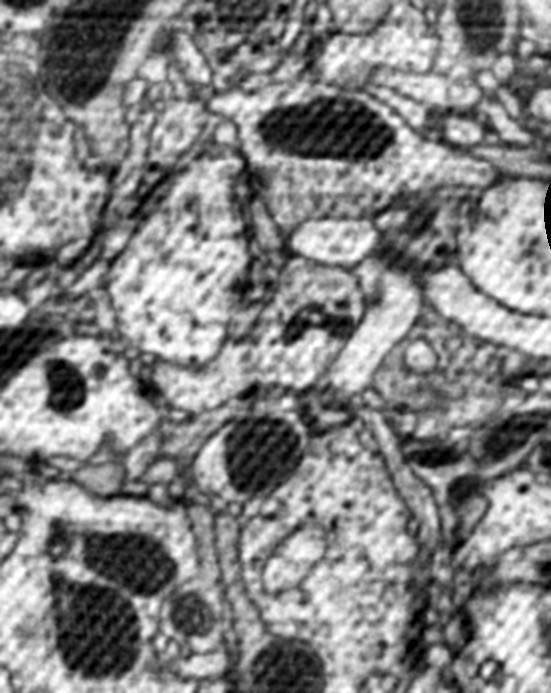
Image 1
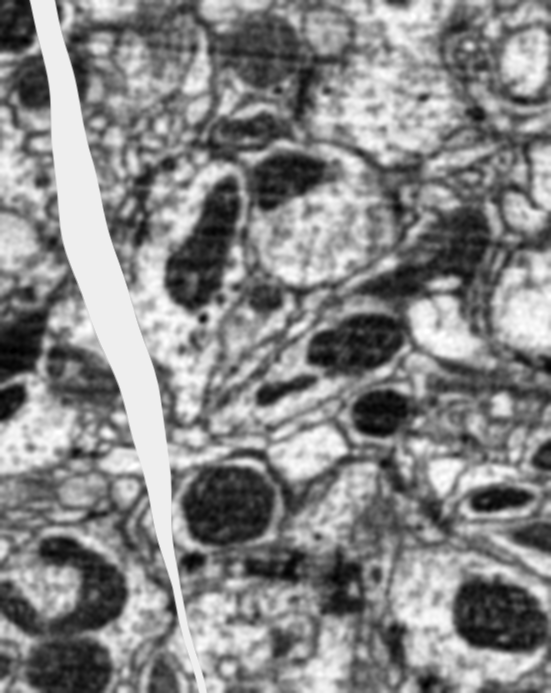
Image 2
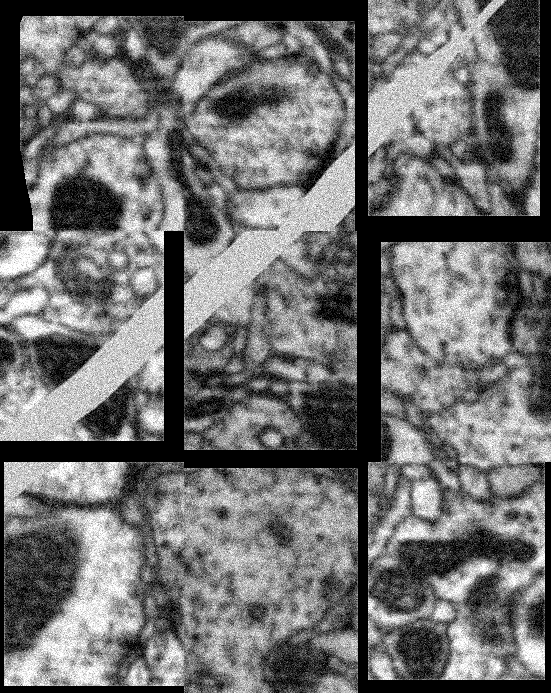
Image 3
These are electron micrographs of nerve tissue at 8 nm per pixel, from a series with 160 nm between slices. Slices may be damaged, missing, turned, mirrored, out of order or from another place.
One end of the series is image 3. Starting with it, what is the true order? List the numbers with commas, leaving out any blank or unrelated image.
3, 1, 2

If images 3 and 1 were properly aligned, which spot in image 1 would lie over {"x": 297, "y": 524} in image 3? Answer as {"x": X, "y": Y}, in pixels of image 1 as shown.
{"x": 290, "y": 531}

